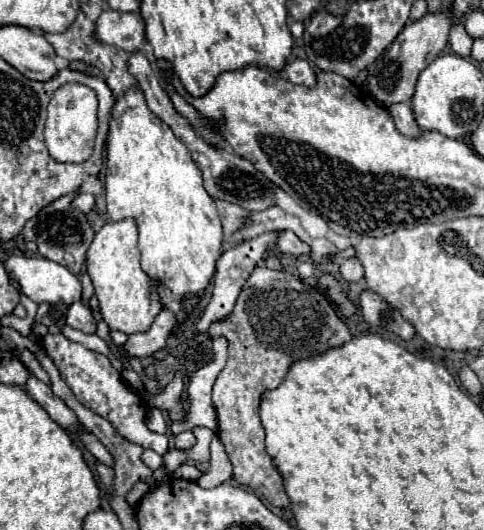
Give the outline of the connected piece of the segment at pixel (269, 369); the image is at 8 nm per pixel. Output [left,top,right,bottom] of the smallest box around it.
[208,267,352,509]

